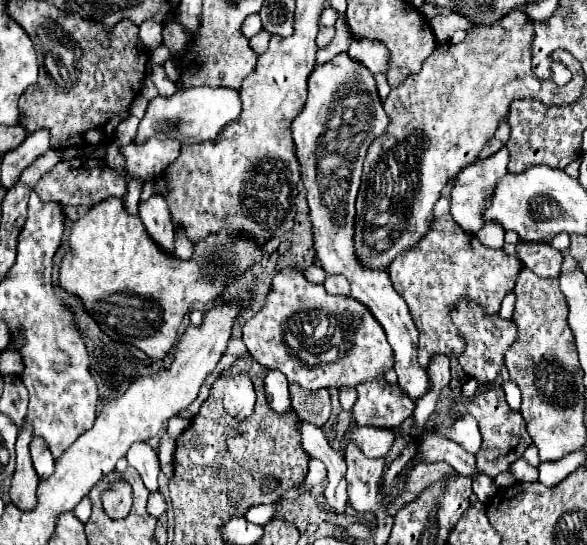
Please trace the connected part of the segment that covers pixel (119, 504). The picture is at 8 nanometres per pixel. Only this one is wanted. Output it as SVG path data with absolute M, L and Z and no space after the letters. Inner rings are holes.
M114 483L112 491L102 495L102 503L112 519L122 519L132 507L132 489L126 483Z

